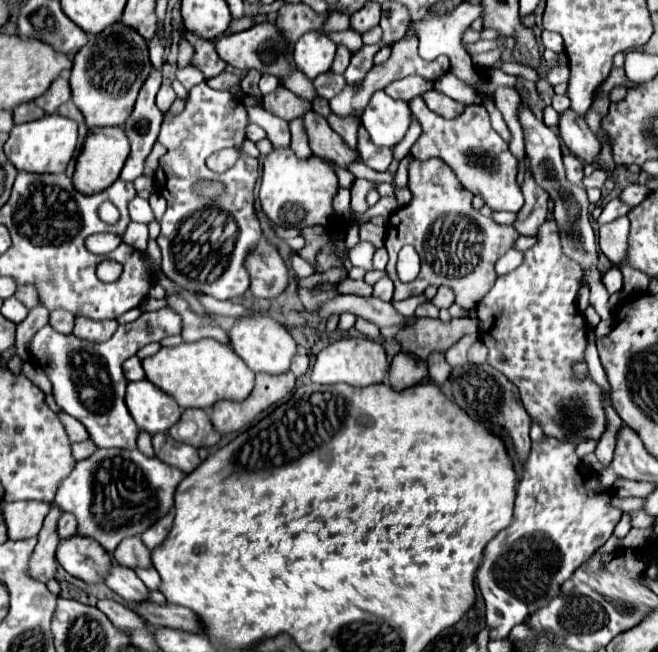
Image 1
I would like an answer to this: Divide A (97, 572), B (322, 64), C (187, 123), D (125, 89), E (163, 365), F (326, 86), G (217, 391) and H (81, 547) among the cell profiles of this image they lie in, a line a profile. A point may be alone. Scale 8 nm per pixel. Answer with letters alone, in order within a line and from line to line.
A H
B
C
D
E G
F

